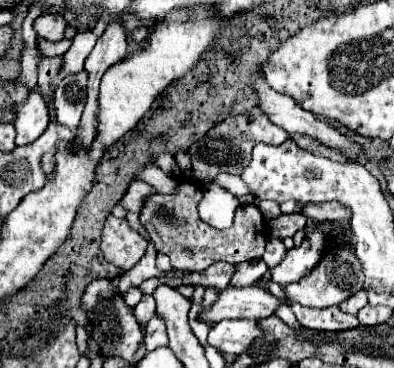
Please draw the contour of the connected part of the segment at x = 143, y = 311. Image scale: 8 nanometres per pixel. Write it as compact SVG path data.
M143 295L140 302L134 308L134 314L139 322L146 325L153 317L155 310L156 304L153 296Z

